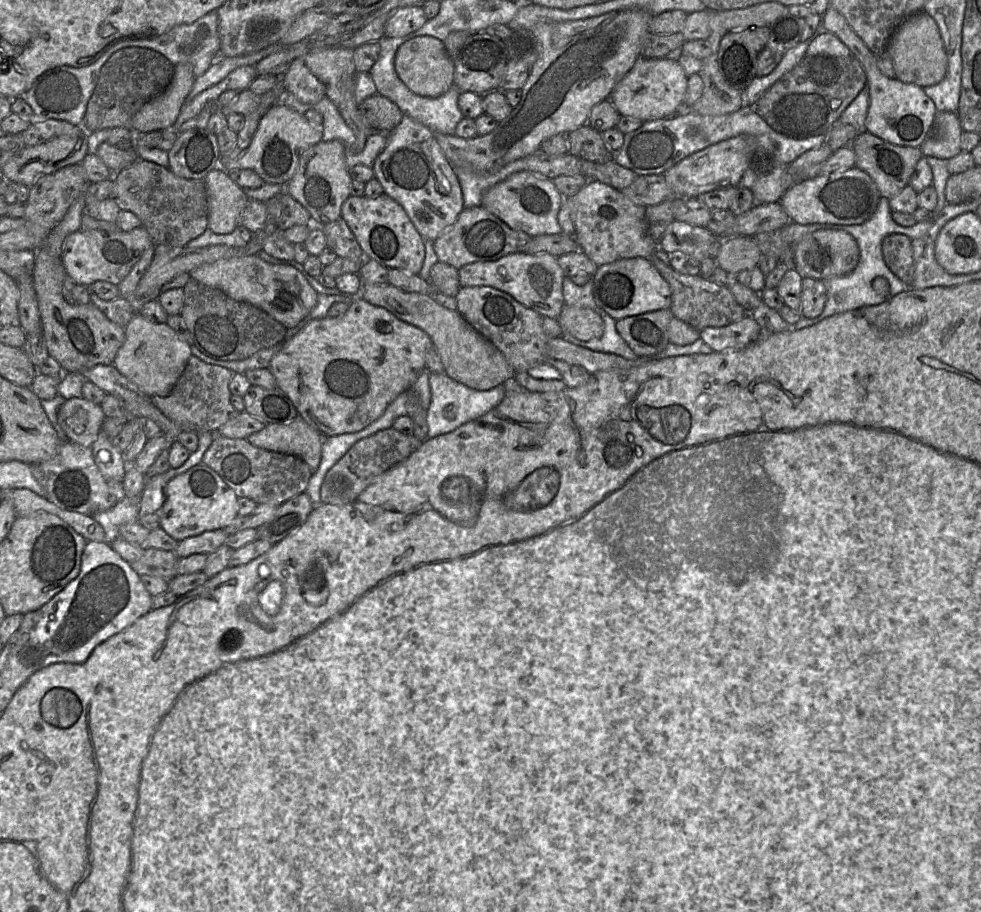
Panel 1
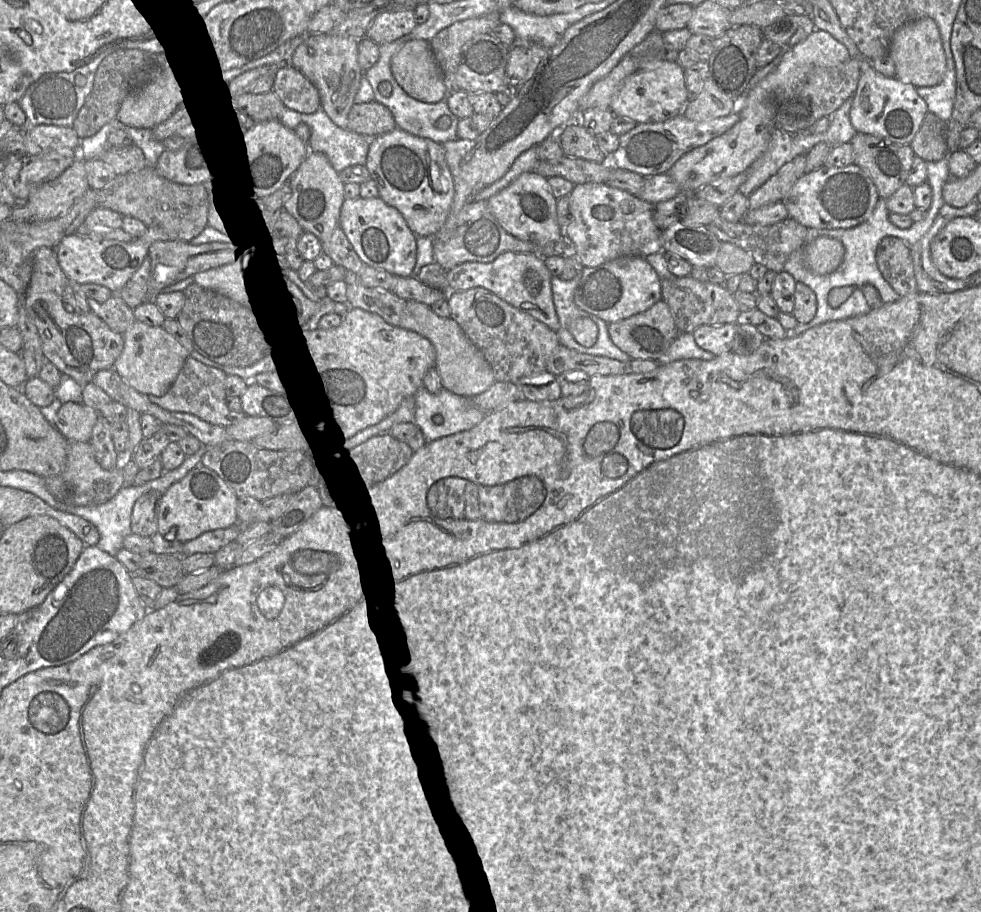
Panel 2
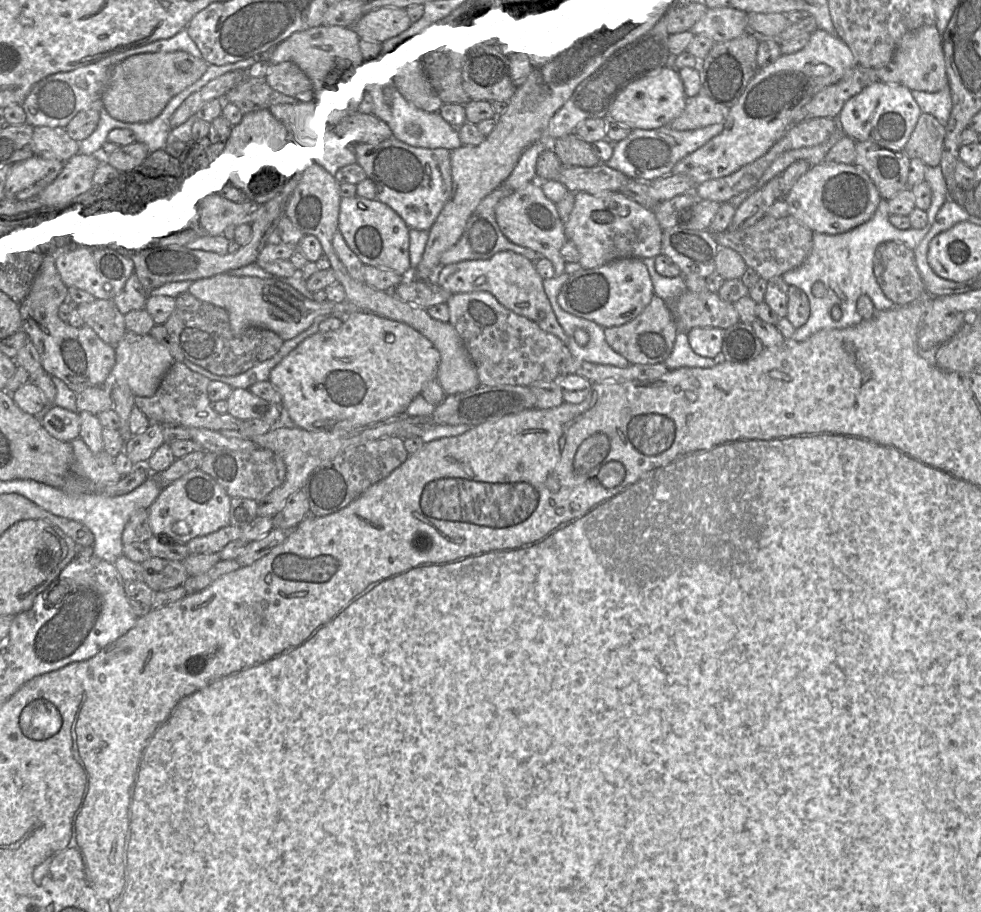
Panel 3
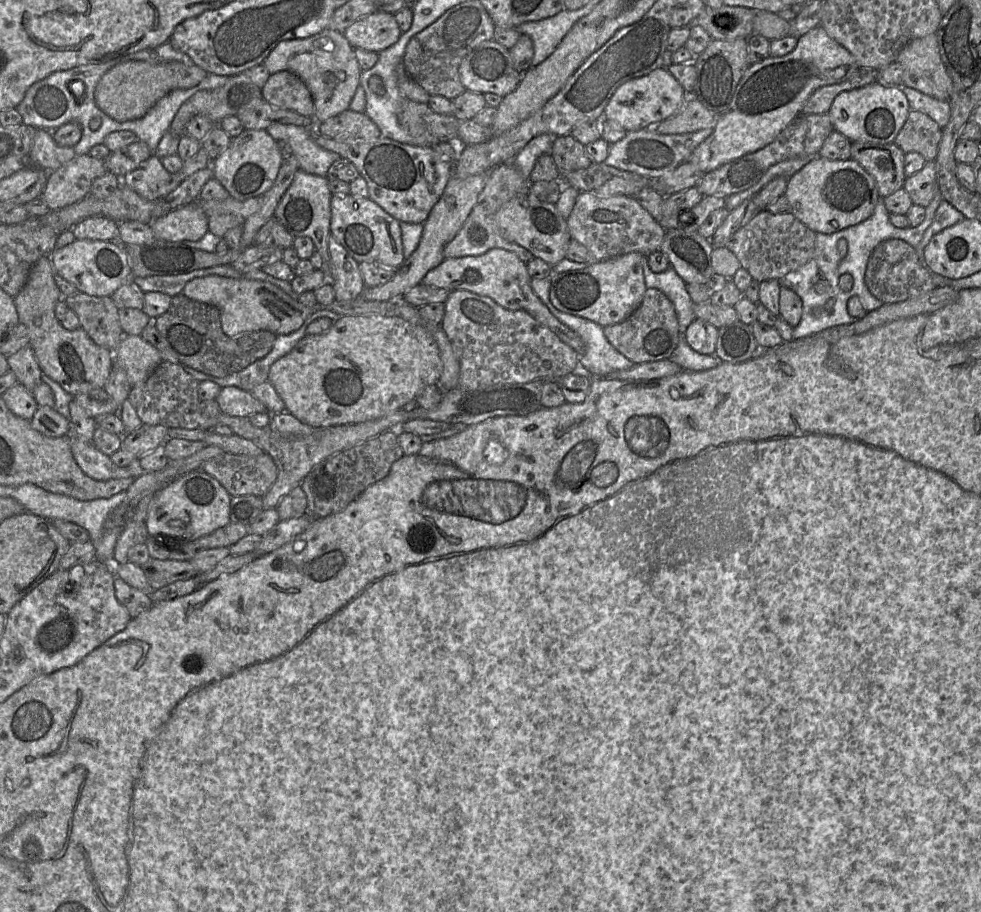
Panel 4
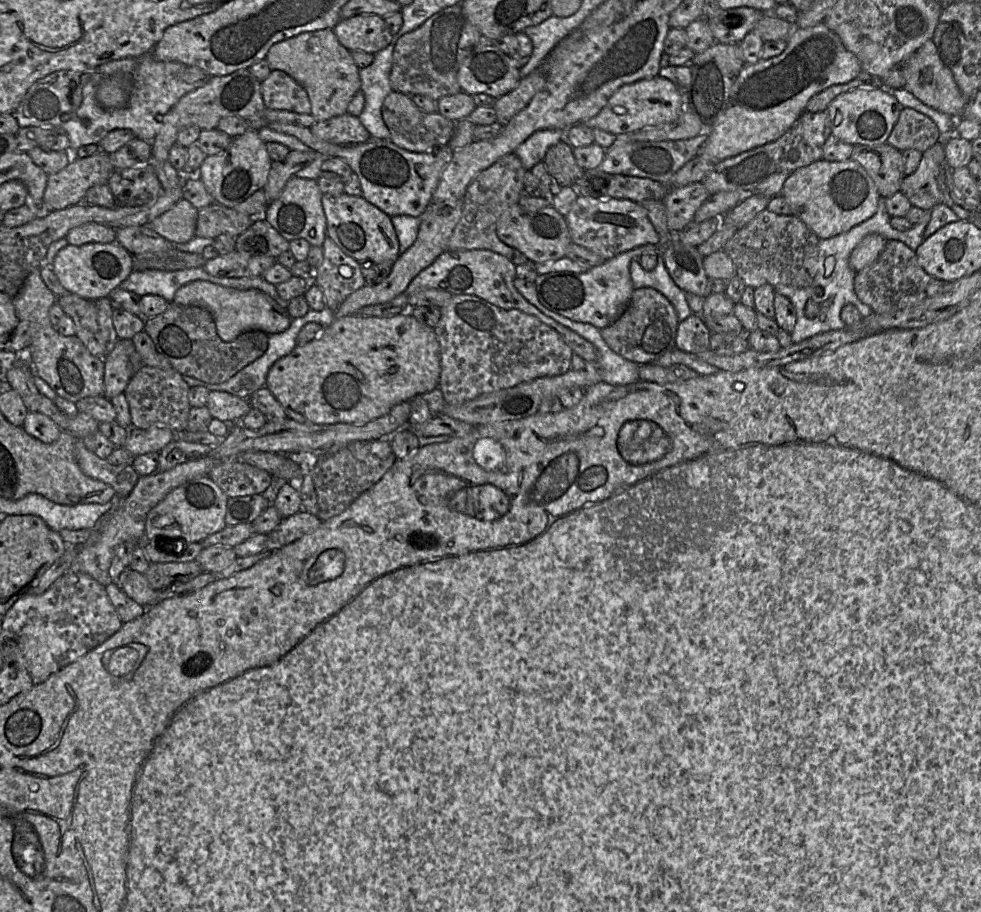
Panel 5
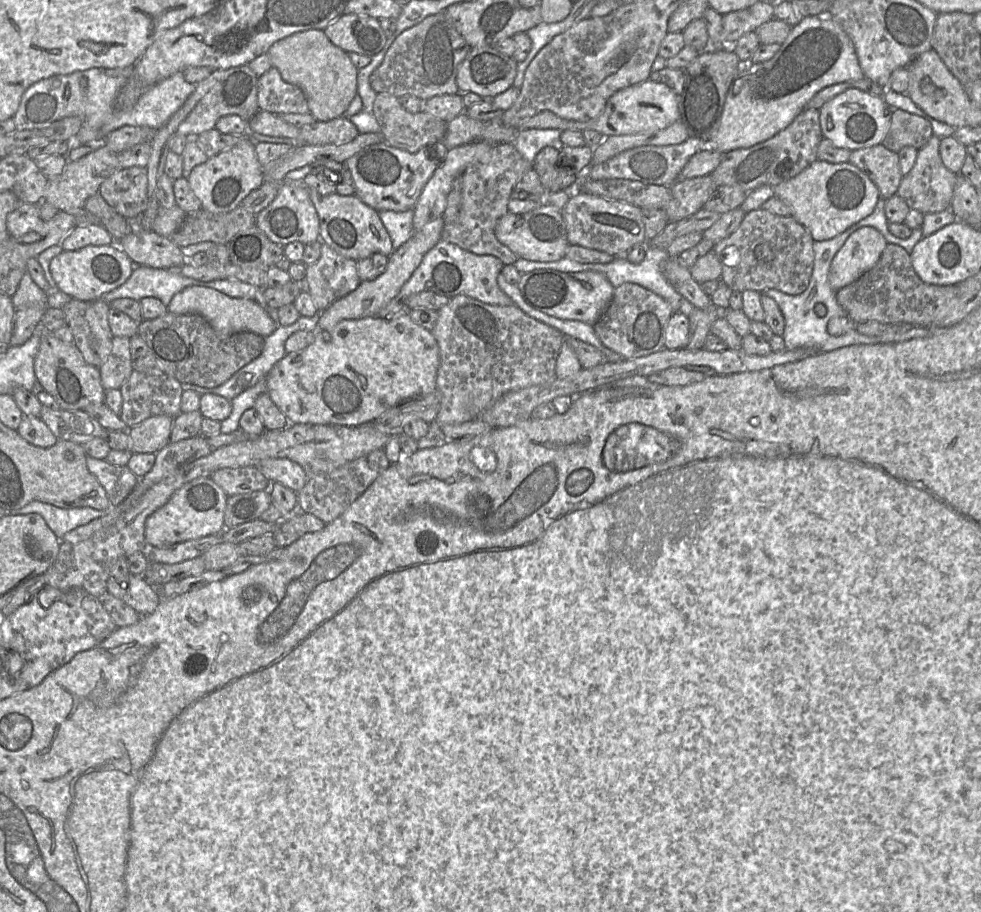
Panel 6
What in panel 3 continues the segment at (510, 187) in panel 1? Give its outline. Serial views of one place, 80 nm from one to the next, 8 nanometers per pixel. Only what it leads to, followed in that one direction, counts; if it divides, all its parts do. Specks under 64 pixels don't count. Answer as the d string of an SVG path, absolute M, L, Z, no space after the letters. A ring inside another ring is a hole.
M534 180L500 200L495 208L495 218L501 232L508 240L529 248L551 261L556 276L564 273L566 262L560 250L567 240L565 225L560 220L556 204L544 195L540 182Z

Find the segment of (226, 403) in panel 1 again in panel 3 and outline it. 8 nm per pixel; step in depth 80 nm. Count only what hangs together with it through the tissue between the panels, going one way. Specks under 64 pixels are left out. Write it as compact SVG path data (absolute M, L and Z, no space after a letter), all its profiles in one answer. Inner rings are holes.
M175 361L164 375L154 395L135 396L135 405L147 416L151 423L183 427L198 427L220 431L222 429L239 430L246 421L227 413L218 413L212 407L207 387L210 379L189 369L184 362Z

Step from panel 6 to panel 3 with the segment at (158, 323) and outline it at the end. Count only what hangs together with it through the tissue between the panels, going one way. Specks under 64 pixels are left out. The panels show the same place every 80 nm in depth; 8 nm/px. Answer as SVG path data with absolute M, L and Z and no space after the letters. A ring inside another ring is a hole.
M188 291L180 293L175 298L175 309L163 324L169 334L168 349L175 361L189 361L216 375L236 375L270 359L284 343L280 336L266 328L249 327L242 332L233 332L228 312L224 308L199 300Z

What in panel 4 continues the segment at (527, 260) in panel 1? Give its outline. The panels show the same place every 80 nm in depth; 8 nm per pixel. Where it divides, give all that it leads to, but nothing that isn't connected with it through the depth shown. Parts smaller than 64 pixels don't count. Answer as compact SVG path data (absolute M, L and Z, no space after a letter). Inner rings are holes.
M495 248L479 256L445 258L437 267L431 269L425 275L422 283L444 288L450 292L470 291L493 299L505 309L526 311L541 325L553 331L562 342L570 346L579 356L584 350L584 343L580 336L552 315L547 306L534 293L531 287L531 278L527 271L527 263L520 260L512 252Z

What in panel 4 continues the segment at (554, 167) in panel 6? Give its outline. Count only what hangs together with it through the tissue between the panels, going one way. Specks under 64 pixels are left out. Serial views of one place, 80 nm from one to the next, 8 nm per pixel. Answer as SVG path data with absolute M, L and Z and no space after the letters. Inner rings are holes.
M571 134L557 137L549 153L555 161L560 176L586 169L593 164L586 152L585 146Z

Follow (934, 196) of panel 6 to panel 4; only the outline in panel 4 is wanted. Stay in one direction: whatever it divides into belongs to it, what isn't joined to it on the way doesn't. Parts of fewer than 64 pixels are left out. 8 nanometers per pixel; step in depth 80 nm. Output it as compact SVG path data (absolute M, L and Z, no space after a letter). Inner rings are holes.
M926 161L920 171L907 177L903 189L914 205L927 207L938 192L936 161Z

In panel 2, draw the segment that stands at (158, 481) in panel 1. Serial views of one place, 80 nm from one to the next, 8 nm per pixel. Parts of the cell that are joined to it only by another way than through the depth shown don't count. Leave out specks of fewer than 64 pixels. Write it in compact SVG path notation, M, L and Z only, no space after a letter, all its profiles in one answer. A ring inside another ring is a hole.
M148 492L136 501L131 516L132 533L151 537L158 532L157 502L159 497L155 492Z

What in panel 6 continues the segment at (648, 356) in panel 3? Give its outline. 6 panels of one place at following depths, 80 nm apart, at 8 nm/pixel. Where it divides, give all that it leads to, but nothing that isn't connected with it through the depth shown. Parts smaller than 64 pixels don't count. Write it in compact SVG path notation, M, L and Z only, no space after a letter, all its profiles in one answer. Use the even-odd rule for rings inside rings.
M624 283L615 288L611 302L594 324L594 329L602 343L619 354L623 360L636 359L665 348L666 328L674 312L671 304L658 294L635 283Z

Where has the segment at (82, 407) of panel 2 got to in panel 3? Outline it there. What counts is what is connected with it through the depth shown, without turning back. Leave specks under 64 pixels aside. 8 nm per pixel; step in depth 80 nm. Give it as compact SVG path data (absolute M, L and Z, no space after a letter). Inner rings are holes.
M53 405L43 416L39 417L43 427L51 436L67 442L79 438L79 411L70 411Z

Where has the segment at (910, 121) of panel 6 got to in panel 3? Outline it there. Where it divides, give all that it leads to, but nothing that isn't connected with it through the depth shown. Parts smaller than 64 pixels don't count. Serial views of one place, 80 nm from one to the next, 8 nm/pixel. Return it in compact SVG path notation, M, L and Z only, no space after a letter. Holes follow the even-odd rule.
M921 113L903 150L910 158L922 160L926 166L938 166L944 137L945 127L931 114Z

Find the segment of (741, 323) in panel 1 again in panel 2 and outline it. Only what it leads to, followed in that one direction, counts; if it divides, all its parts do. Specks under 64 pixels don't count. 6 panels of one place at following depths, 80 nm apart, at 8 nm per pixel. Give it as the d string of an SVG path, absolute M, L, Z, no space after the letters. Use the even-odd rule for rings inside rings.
M737 323L702 325L696 328L692 334L700 348L717 356L729 352L729 346L735 336L736 328Z

